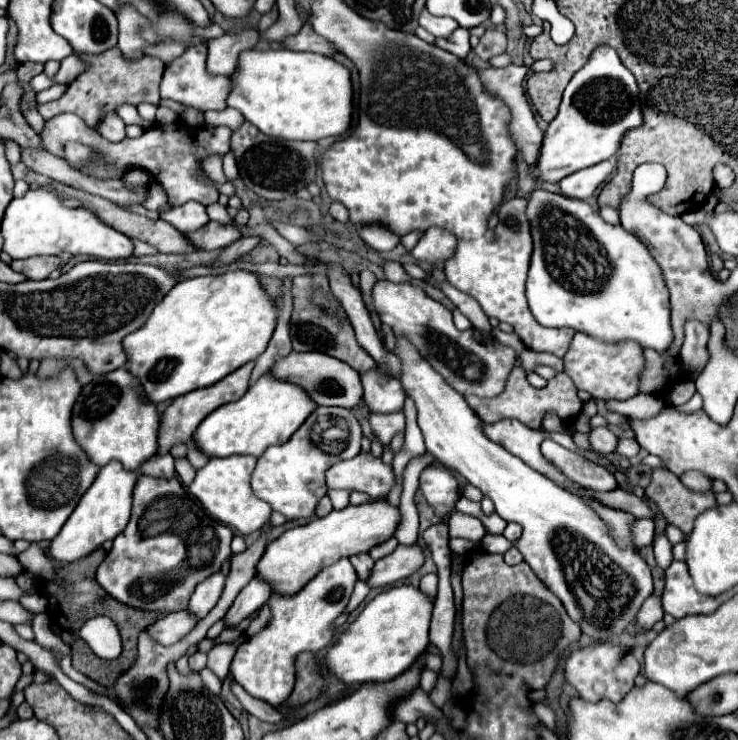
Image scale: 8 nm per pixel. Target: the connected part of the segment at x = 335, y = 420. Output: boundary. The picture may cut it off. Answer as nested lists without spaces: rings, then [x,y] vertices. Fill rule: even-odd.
[[[316,407],[284,445],[272,445],[262,453],[252,475],[252,491],[288,519],[312,517],[316,503],[326,495],[324,471],[338,461],[356,457],[360,441],[362,427],[350,409]]]

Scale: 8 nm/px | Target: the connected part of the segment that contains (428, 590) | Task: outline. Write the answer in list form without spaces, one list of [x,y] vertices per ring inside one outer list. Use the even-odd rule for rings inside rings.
[[[428,573],[422,577],[420,581],[420,589],[424,595],[428,597],[436,597],[436,591],[438,591],[438,575],[436,573]]]

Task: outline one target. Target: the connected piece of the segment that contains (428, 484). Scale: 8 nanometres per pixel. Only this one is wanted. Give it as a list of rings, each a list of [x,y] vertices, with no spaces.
[[[429,465],[419,479],[421,489],[426,501],[436,509],[440,517],[446,517],[458,497],[462,496],[457,479],[442,465]]]

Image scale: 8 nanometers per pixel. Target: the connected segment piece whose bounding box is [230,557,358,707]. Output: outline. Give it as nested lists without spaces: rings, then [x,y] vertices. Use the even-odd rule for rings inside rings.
[[[344,557],[322,569],[312,581],[306,583],[300,593],[292,597],[272,595],[268,599],[272,621],[258,635],[246,639],[232,659],[230,671],[236,683],[242,685],[252,697],[262,699],[274,707],[284,703],[294,689],[294,657],[300,651],[320,651],[330,645],[334,635],[332,623],[344,611],[356,579],[354,567]]]

